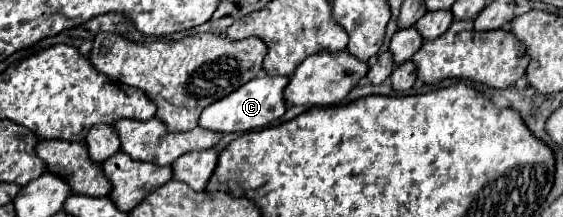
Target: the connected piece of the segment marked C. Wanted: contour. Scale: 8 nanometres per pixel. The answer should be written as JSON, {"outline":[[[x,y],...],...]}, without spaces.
{"outline":[[[261,74],[251,82],[247,82],[247,86],[241,86],[239,90],[235,90],[235,94],[229,94],[227,98],[221,98],[219,102],[213,102],[211,106],[207,106],[207,110],[203,110],[201,114],[199,126],[215,132],[247,132],[255,128],[267,128],[271,122],[279,120],[287,110],[287,104],[283,98],[283,90],[287,84],[289,84],[287,76]]]}

